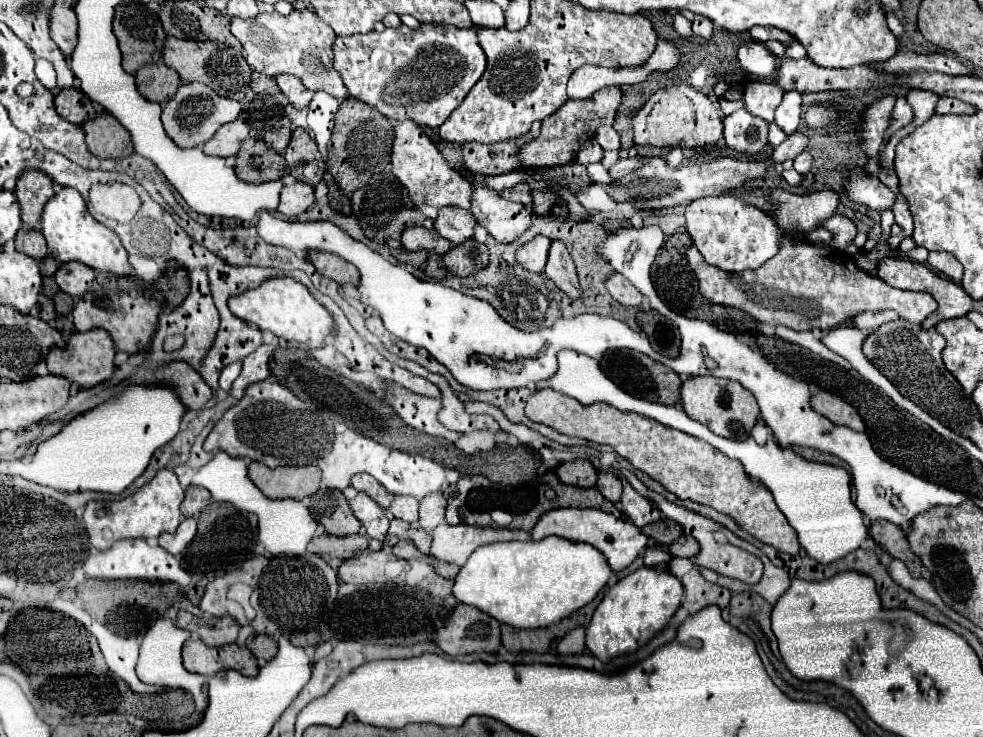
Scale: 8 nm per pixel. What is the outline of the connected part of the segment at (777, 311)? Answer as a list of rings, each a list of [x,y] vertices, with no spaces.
[[[760,189],[760,193],[768,195],[778,205],[776,215],[772,217],[776,219],[778,227],[788,231],[788,239],[782,243],[782,251],[776,257],[756,269],[758,275],[752,275],[750,279],[750,271],[728,273],[710,267],[696,247],[686,249],[688,265],[700,281],[700,293],[712,303],[742,309],[762,323],[786,325],[794,331],[828,331],[836,325],[846,323],[856,313],[886,309],[895,310],[902,319],[912,323],[922,323],[936,309],[936,301],[930,293],[890,287],[882,279],[860,271],[850,259],[840,259],[836,251],[822,251],[822,247],[804,241],[808,229],[816,229],[818,221],[824,221],[834,215],[836,195],[824,191],[810,195],[794,195],[782,189]]]

